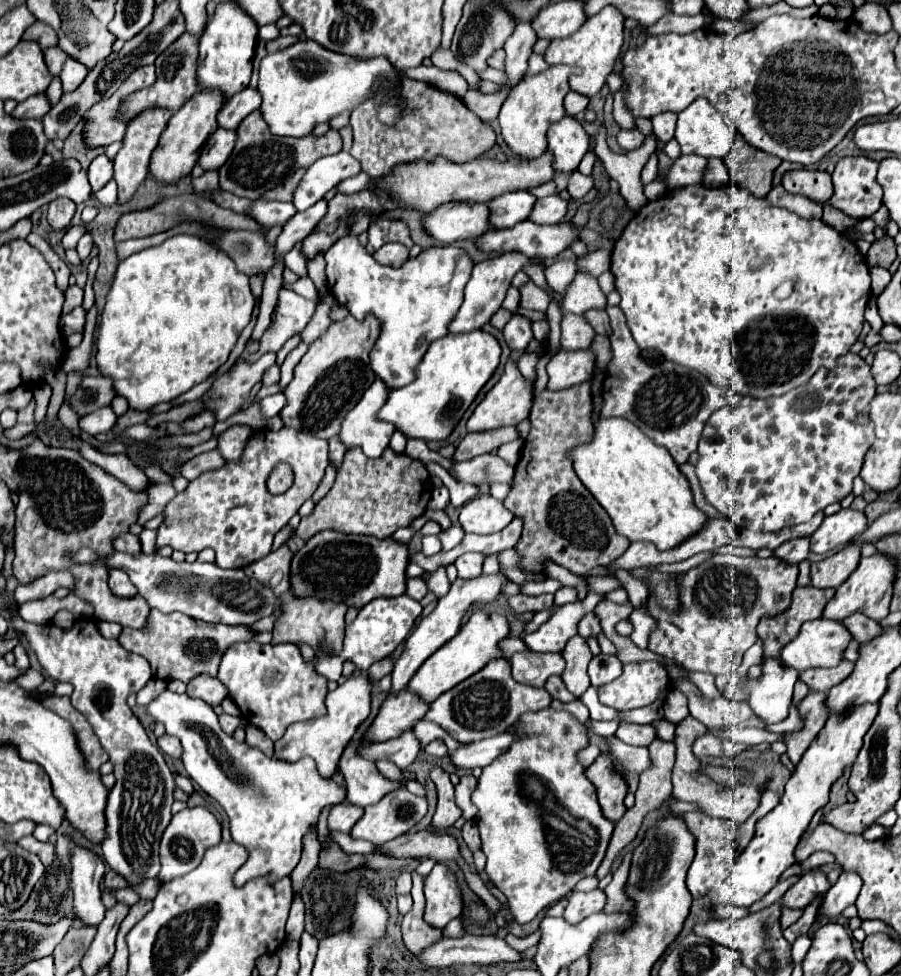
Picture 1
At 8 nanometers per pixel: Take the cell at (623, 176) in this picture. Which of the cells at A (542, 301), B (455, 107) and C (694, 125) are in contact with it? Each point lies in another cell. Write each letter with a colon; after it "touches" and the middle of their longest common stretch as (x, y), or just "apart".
A: apart
B: apart
C: apart

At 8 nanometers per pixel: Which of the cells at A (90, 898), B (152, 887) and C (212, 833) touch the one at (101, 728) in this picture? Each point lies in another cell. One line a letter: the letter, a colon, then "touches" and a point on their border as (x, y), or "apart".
A: touches (105, 862)
B: touches (143, 879)
C: touches (158, 846)

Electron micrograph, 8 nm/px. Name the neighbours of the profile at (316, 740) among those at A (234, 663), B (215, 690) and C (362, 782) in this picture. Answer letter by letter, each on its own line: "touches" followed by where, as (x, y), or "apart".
A: touches (307, 720)
B: apart
C: touches (342, 755)

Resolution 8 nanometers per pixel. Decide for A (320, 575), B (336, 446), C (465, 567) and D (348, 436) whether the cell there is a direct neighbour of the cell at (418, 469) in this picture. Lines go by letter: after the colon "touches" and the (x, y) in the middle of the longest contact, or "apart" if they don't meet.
A: touches (347, 533)
B: touches (342, 459)
C: apart
D: touches (365, 453)

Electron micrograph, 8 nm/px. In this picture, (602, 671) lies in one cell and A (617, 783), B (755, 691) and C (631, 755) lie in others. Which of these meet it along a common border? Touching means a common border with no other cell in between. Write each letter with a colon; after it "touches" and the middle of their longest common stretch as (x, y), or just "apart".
A: apart
B: apart
C: apart

